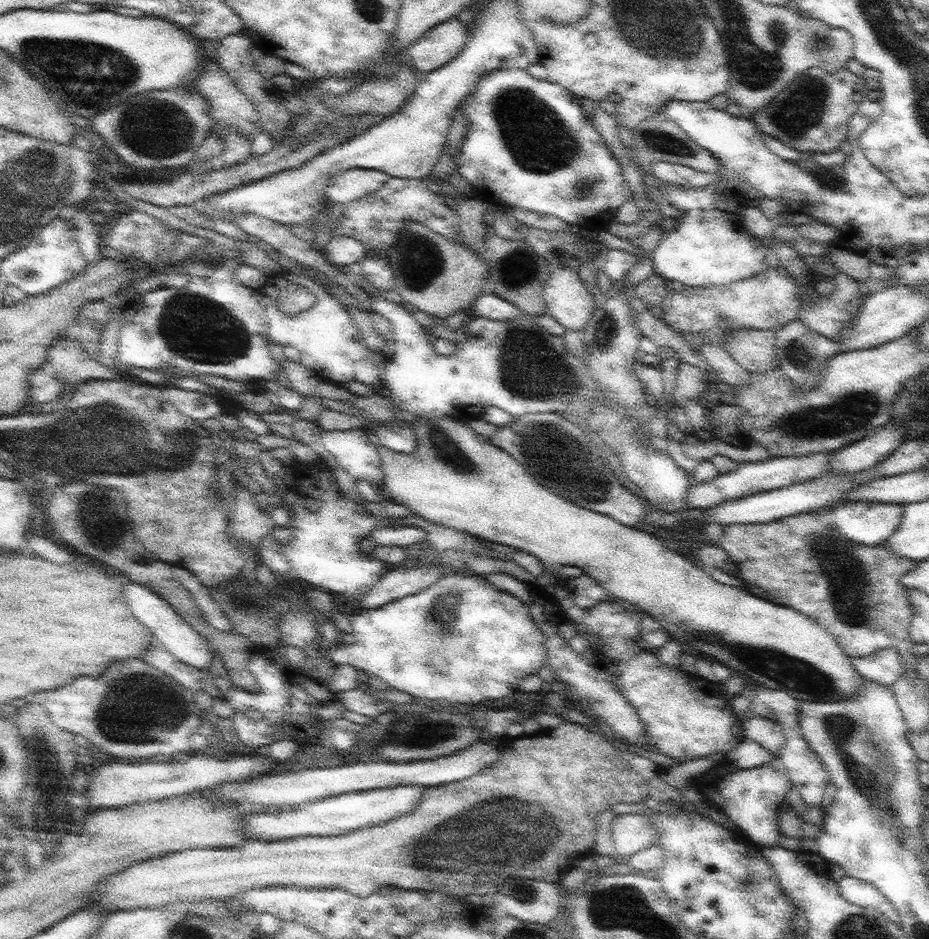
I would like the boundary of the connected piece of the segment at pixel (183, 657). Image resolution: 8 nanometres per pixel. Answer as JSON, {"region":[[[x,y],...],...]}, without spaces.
{"region":[[[137,583],[126,584],[124,592],[126,592],[126,598],[128,598],[133,615],[154,633],[155,641],[161,643],[168,652],[188,666],[202,668],[205,672],[210,668],[212,659],[216,655],[214,647],[205,636],[188,624],[165,598],[145,585]]]}

